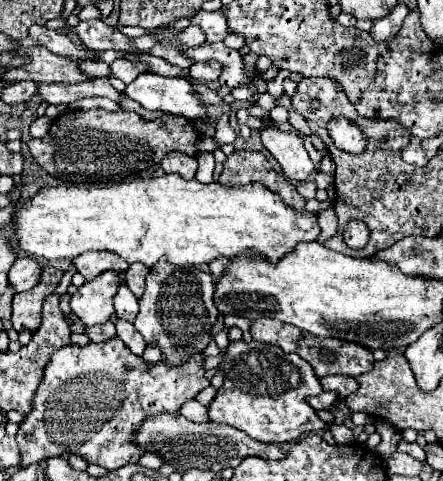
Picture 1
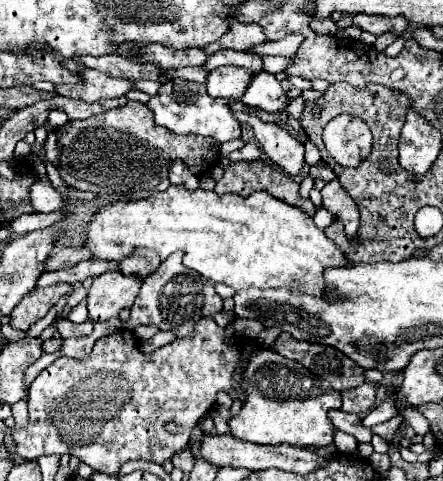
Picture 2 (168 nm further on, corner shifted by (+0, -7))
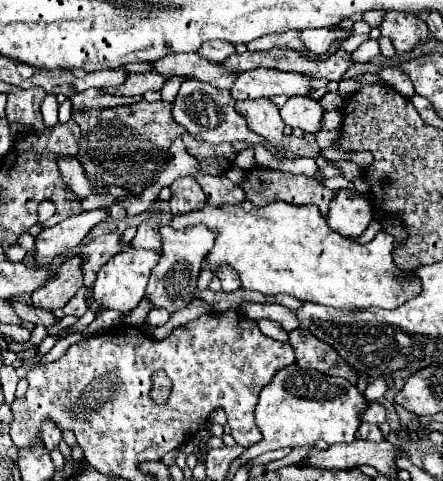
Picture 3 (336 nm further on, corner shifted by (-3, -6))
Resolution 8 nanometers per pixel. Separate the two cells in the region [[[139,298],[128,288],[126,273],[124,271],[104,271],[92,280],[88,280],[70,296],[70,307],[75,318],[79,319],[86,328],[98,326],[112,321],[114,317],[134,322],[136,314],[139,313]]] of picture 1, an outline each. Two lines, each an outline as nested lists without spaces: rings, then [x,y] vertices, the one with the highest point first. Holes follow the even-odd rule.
[[[104,271],[88,280],[70,296],[70,307],[75,318],[86,328],[112,321],[115,317],[113,299],[119,288],[115,271]]]
[[[120,271],[117,272],[117,275],[119,277],[119,288],[113,299],[115,317],[134,322],[136,314],[139,313],[139,298],[135,297],[134,293],[128,288],[126,273]]]

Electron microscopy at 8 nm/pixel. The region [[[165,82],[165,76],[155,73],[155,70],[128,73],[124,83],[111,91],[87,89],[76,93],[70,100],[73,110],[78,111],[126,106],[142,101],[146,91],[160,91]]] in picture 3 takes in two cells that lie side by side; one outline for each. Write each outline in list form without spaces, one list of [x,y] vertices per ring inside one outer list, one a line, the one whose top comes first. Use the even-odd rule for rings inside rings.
[[[149,72],[128,73],[124,83],[111,89],[112,94],[118,96],[142,96],[146,91],[160,91],[166,82],[163,74]]]
[[[87,89],[76,93],[71,98],[73,110],[87,110],[94,108],[112,108],[126,106],[143,100],[142,96],[118,96],[111,91]]]

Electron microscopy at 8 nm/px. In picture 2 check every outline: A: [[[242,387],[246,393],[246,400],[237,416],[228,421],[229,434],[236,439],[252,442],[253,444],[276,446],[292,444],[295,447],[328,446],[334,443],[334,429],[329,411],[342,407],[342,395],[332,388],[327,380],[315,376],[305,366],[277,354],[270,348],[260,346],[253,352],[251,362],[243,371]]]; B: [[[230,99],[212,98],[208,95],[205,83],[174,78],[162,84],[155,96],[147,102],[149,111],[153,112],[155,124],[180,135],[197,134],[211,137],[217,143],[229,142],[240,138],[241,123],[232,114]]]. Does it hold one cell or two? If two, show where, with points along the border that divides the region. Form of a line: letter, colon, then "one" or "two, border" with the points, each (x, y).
A: one
B: one

